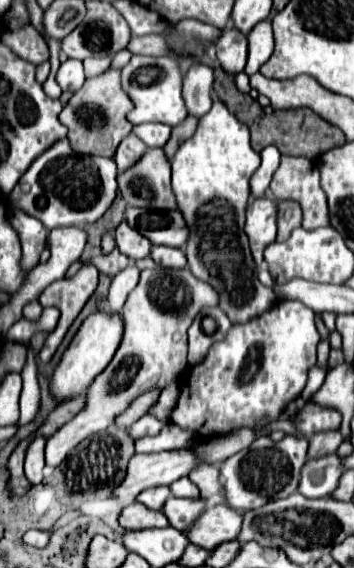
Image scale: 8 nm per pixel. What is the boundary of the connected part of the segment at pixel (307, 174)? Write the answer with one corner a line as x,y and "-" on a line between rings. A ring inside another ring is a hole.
282,157
282,163
278,167
278,171
272,177
270,183
270,191
274,193
274,197
280,199
292,199
298,201
302,211
304,211
304,229
318,229
318,227
328,227
330,219
328,219
328,205
326,205
326,195
320,187
320,173
316,171
316,163
306,159
306,157

